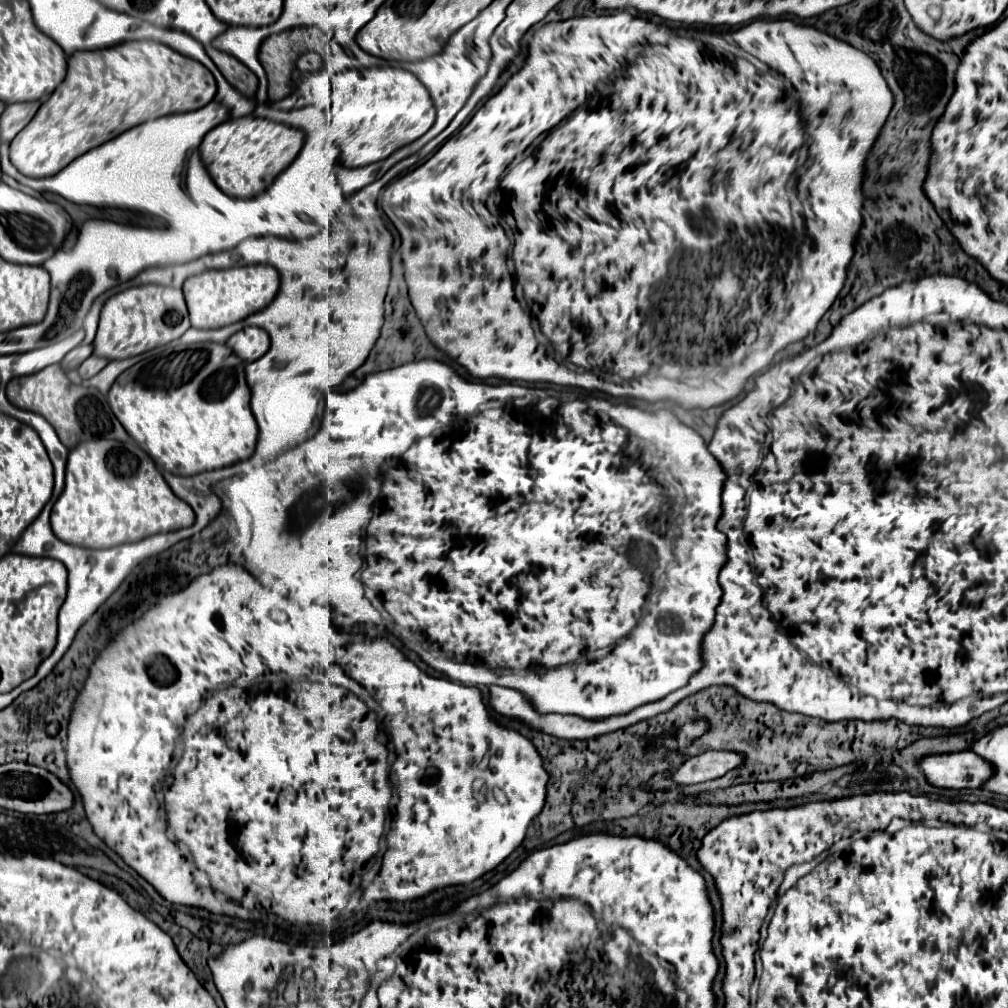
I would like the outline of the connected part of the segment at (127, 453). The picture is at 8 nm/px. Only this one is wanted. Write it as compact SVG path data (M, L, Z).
M106 438L80 442L70 452L66 464L66 486L50 514L50 524L54 534L62 542L84 548L112 548L126 542L142 540L158 532L188 528L192 522L194 522L194 510L170 490L170 486L158 472L154 460L138 444L106 440Z

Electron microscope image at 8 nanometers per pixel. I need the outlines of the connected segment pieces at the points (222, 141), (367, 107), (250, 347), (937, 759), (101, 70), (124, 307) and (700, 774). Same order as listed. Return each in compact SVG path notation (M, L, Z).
M244 116L226 120L208 132L200 144L200 156L216 186L234 198L252 198L266 190L274 178L292 164L304 144L304 132L266 118Z
M360 68L334 74L330 124L336 128L340 162L348 168L368 166L420 138L434 124L434 104L426 86L402 68Z
M246 326L244 330L236 332L228 338L228 348L232 348L244 362L258 360L270 348L270 336L266 330L256 326Z
M968 750L928 754L918 760L918 768L926 776L928 784L948 790L978 788L984 778L990 778L992 774L992 766Z
M134 40L104 50L76 52L68 60L68 76L64 78L64 82L38 108L36 118L32 118L32 122L12 140L10 160L24 176L30 178L54 176L74 158L82 156L94 146L112 140L114 136L130 130L132 126L176 112L198 110L206 106L214 98L214 94L216 94L216 80L206 66L154 40Z
M144 284L134 286L108 298L100 312L100 324L94 338L94 354L108 360L138 356L156 346L164 346L180 338L190 328L188 308L180 288Z
M702 752L698 756L688 758L680 768L672 772L674 784L700 784L706 780L714 780L724 776L728 770L736 768L742 762L736 752Z

